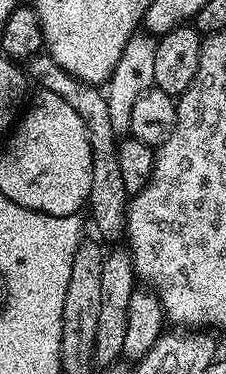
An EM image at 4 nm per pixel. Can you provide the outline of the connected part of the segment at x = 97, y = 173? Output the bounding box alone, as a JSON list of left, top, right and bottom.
[29,51,129,242]

